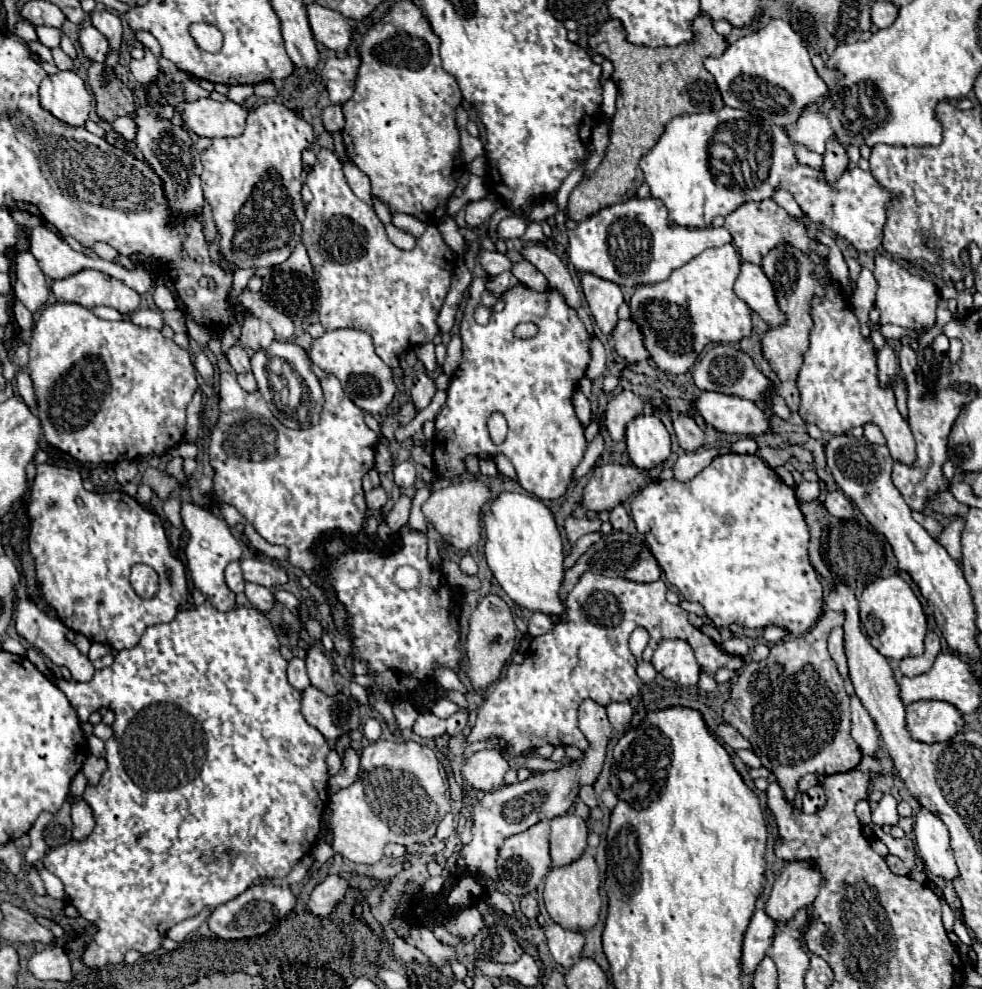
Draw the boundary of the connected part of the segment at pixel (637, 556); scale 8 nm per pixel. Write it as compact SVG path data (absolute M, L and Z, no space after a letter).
M613 531L609 535L603 535L595 545L591 545L579 557L579 561L569 571L565 571L565 581L563 581L563 587L561 587L561 599L567 597L567 593L575 587L577 579L585 571L601 573L605 577L623 577L623 579L635 581L635 583L653 583L653 581L657 581L661 577L661 567L655 561L655 557L651 555L651 551L647 549L647 545L643 543L643 539L633 537L629 533L623 533L623 531Z

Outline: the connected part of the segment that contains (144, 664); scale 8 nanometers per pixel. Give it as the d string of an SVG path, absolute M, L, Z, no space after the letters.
M209 601L189 611L181 611L175 615L173 621L147 627L141 635L141 641L133 649L123 649L115 655L115 661L109 667L97 669L93 679L87 683L55 679L49 675L51 681L67 695L69 703L75 707L81 723L87 723L89 715L99 709L111 709L115 713L113 727L113 743L105 743L109 749L107 753L107 771L103 773L97 787L87 787L83 793L85 803L91 807L95 817L95 829L85 841L69 841L45 855L45 869L57 875L63 885L65 893L73 907L79 909L81 917L95 923L99 933L87 947L83 955L83 963L89 967L105 967L109 963L123 961L125 953L137 949L139 953L151 953L161 947L161 939L167 931L183 919L199 915L205 907L217 907L221 903L231 901L247 887L251 887L259 877L285 877L291 869L301 861L301 857L313 847L315 837L321 827L321 813L329 803L327 795L327 753L329 745L325 737L311 725L307 725L305 717L301 715L301 693L293 689L287 681L287 661L279 653L277 635L269 623L269 619L253 609L253 607L237 607L229 613L217 611Z

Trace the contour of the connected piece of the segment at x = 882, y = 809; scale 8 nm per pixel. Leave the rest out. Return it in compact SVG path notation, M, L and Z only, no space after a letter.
M883 795L883 799L879 801L877 809L873 811L873 823L877 823L879 827L889 823L889 825L897 825L899 815L897 815L897 801L893 795Z

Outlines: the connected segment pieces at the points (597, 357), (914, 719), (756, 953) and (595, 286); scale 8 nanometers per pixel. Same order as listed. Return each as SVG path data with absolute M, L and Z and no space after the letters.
M593 337L593 341L591 341L591 361L589 361L589 367L587 367L587 377L593 381L593 379L597 379L603 371L605 371L603 345Z
M915 701L907 705L907 727L917 741L947 741L963 731L965 721L959 709L947 701Z
M765 909L755 911L743 941L743 971L753 973L755 967L763 961L771 947L771 939L775 935L775 921L765 913Z
M583 273L581 287L583 287L583 295L587 299L587 305L595 317L597 327L605 335L611 335L619 321L617 309L623 303L623 293L621 293L619 285L599 279L591 273Z

